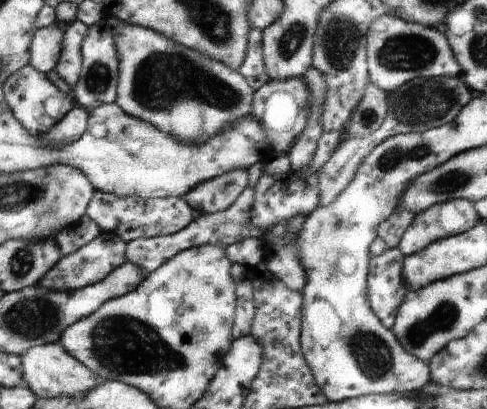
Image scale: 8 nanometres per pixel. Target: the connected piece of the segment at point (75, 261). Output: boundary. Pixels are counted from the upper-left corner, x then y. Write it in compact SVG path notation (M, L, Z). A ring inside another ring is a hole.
M101 232L97 238L88 242L75 252L62 256L57 262L57 268L49 270L39 284L49 290L74 291L84 289L86 286L101 282L113 270L123 266L127 258L128 244L117 234Z

